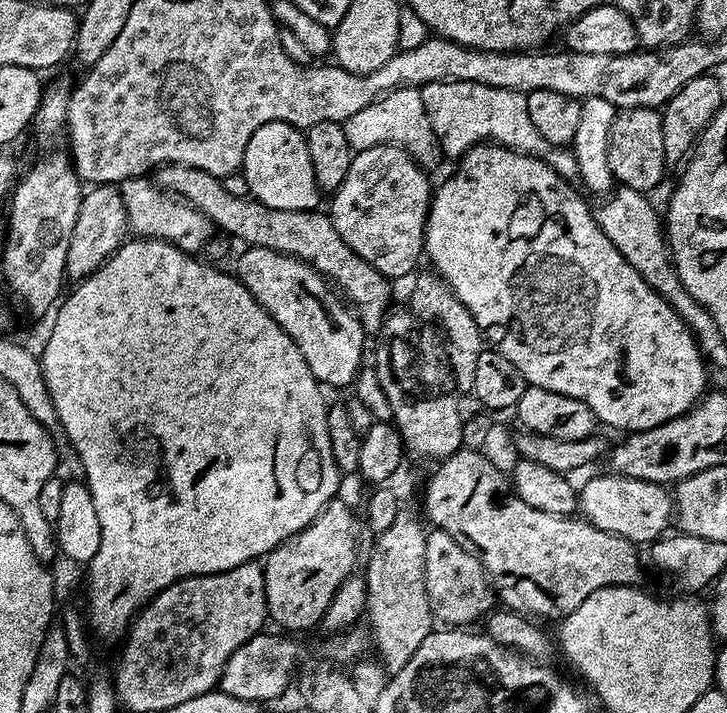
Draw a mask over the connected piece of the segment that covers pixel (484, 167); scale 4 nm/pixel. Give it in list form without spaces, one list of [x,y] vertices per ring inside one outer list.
[[[491,142],[472,145],[469,152],[459,157],[457,164],[460,165],[453,170],[452,177],[442,181],[433,191],[432,204],[428,207],[428,221],[424,227],[423,255],[433,264],[429,265],[436,275],[448,283],[462,306],[470,310],[481,337],[487,343],[488,340],[492,343],[489,345],[494,346],[494,351],[502,354],[502,358],[514,362],[514,366],[518,366],[531,387],[554,390],[558,394],[584,401],[601,425],[609,424],[612,428],[621,428],[621,433],[624,434],[650,430],[654,426],[670,422],[675,416],[689,412],[697,400],[705,395],[704,383],[708,380],[709,372],[704,357],[700,355],[695,336],[689,332],[687,324],[681,320],[679,314],[656,291],[646,286],[638,270],[634,270],[634,266],[630,266],[630,262],[626,262],[622,254],[618,254],[618,246],[614,246],[614,242],[610,242],[610,238],[602,234],[596,224],[593,209],[588,209],[587,202],[580,200],[579,194],[568,185],[571,183],[537,156],[529,156],[527,152],[515,152],[513,148],[503,148],[501,144]]]

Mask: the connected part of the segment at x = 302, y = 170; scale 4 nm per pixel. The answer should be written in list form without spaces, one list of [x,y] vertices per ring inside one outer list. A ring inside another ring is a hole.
[[[275,120],[258,126],[258,130],[250,134],[250,142],[246,142],[242,171],[248,195],[274,210],[306,212],[315,209],[319,205],[316,203],[322,199],[310,162],[307,135],[293,124]]]

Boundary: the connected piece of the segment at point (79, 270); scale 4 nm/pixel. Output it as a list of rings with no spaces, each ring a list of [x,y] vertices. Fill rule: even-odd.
[[[97,184],[81,195],[78,218],[70,230],[70,246],[66,250],[64,275],[69,281],[79,282],[98,270],[120,247],[129,235],[128,215],[124,210],[119,187],[115,184]]]

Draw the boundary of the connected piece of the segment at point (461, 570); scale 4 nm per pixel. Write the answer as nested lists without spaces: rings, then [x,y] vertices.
[[[432,530],[425,535],[424,577],[433,617],[437,621],[445,620],[448,623],[445,625],[471,625],[468,624],[471,620],[478,619],[480,615],[483,617],[493,607],[491,604],[492,600],[494,604],[494,592],[490,587],[488,575],[484,573],[484,567],[475,555],[449,532]]]

